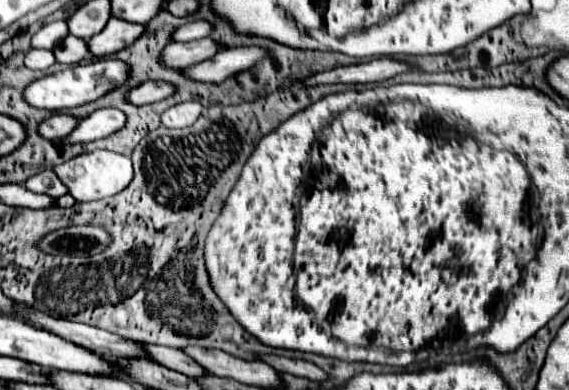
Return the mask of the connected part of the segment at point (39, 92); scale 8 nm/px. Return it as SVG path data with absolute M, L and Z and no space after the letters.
M102 59L96 63L88 63L88 65L74 65L64 71L58 71L58 73L32 81L24 89L24 101L28 101L28 105L32 105L36 109L48 109L48 111L80 107L84 103L96 101L98 97L102 97L104 93L108 93L110 89L120 85L126 77L128 77L128 65L122 61L116 61L116 59Z

